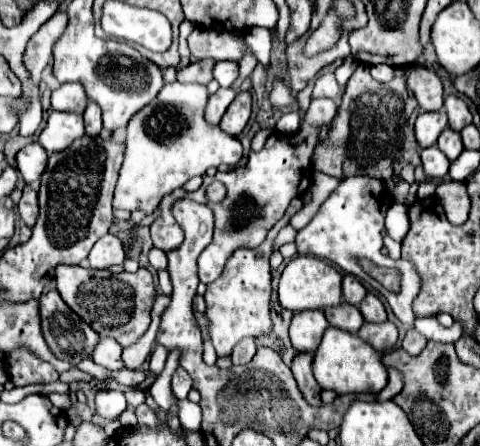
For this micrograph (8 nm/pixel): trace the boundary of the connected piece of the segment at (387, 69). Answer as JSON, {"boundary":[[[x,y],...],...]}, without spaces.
{"boundary":[[[374,65],[370,71],[372,71],[372,77],[382,83],[386,83],[394,77],[394,67],[390,67],[390,65]]]}

